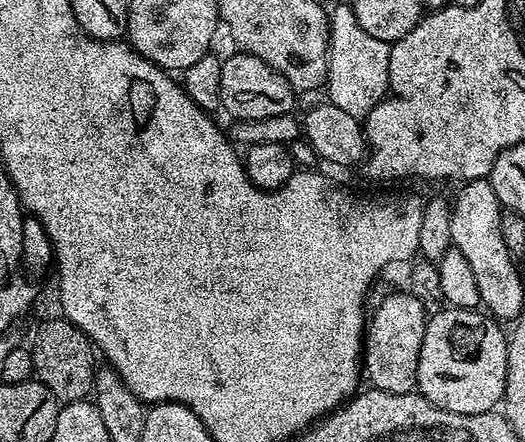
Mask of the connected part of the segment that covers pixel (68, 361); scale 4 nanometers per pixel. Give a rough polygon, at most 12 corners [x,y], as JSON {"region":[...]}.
{"region":[[66,319],[29,345],[35,377],[60,403],[95,387],[97,350]]}

